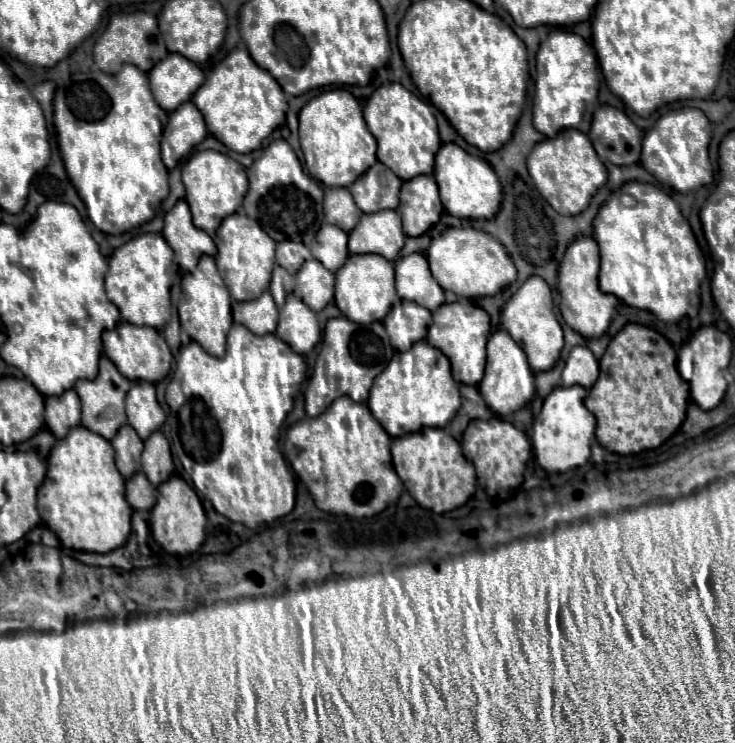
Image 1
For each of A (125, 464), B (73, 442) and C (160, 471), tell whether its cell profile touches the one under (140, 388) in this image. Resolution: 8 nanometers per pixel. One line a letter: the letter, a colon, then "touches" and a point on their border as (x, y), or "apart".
A: touches (135, 431)
B: apart
C: touches (152, 433)

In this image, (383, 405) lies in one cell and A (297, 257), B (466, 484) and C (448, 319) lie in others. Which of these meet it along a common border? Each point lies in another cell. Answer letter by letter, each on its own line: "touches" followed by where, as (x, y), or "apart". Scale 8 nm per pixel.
A: apart
B: touches (419, 430)
C: touches (446, 358)

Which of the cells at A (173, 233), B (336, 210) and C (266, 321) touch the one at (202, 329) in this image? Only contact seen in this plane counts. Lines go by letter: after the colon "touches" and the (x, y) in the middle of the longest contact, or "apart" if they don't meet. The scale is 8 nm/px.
A: touches (197, 262)
B: apart
C: touches (231, 311)

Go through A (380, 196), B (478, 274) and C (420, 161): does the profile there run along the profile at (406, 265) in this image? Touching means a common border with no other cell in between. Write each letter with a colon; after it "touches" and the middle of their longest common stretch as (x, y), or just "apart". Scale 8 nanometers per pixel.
A: apart
B: touches (432, 274)
C: apart

